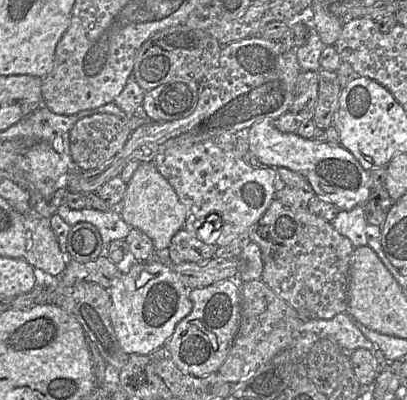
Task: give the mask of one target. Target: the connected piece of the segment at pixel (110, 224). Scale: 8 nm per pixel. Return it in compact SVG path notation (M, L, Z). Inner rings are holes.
M61 204L56 211L68 225L87 222L97 228L102 239L103 253L106 252L113 240L125 240L131 227L122 219L119 208L112 208L107 212L93 208L73 210Z

